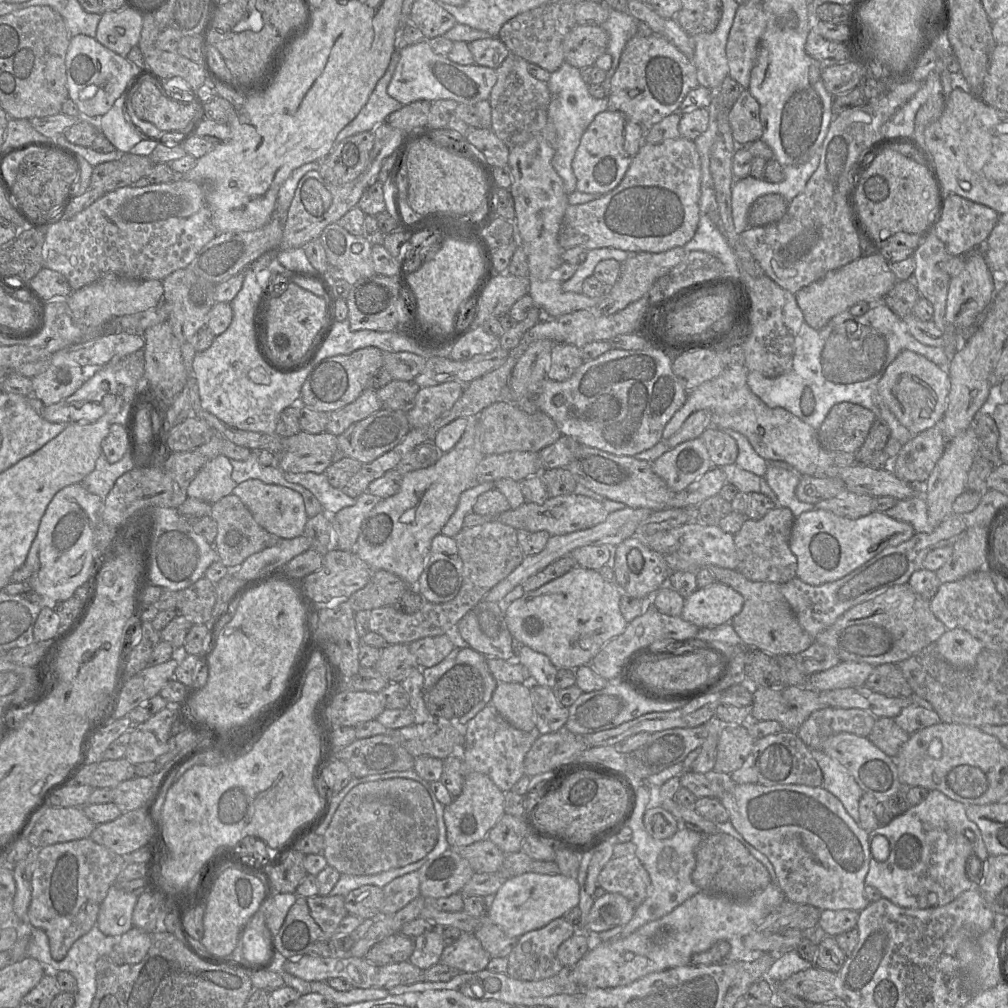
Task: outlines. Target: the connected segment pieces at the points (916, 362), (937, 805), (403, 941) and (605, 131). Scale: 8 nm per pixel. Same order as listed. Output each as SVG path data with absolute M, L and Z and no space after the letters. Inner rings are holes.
M903 350L886 368L877 388L891 413L913 435L917 435L943 418L950 392L950 378L947 369L940 368L918 353Z
M930 790L926 796L926 798L919 804L915 806L910 806L910 808L905 811L903 814L895 817L892 821L890 821L886 825L878 825L872 831L869 831L869 848L870 848L870 862L869 862L869 870L865 877L865 885L872 886L877 888L882 897L890 900L892 903L904 907L904 908L912 908L912 909L925 909L934 906L943 906L951 901L953 901L960 893L971 889L977 885L976 880L970 878L972 873L979 872L983 861L985 861L989 853L985 847L983 842L980 830L978 826L966 816L966 806L961 802L950 799L945 794L938 790ZM929 893L936 893L937 901L933 906L927 900L927 896Z
M394 933L373 945L364 958L377 967L381 967L408 961L413 950L414 939L401 933Z
M607 109L597 114L583 133L572 160L576 190L602 195L612 191L624 178L643 142L643 129L625 113Z

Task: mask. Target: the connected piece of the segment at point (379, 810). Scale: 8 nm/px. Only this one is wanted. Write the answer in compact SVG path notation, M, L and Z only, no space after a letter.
M390 778L358 784L347 793L323 835L322 854L327 864L340 874L375 875L422 859L433 849L437 839L436 813L426 788L412 779Z

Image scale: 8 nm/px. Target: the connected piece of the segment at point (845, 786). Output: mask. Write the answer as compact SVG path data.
M822 750L810 752L822 771L822 787L841 801L847 813L859 825L859 801L864 794L863 790L846 767L837 760Z

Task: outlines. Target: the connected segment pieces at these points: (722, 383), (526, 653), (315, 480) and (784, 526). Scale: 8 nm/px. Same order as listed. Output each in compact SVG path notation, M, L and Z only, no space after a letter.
M727 365L720 375L688 391L685 403L666 424L662 440L674 435L693 412L707 409L713 414L711 426L732 429L745 435L765 460L784 461L802 475L825 477L825 471L834 463L832 453L820 446L816 431L790 411L767 406L749 388L748 372L745 365Z
M524 645L520 647L517 661L527 669L531 684L558 689L556 688L558 668L545 654Z
M284 472L284 478L309 490L319 500L324 512L329 515L335 515L341 509L353 506L357 502L357 498L349 497L342 489L334 488L325 473Z
M777 506L759 520L746 519L734 535L738 556L737 571L751 581L782 584L797 575L797 558L789 547L795 517L791 510Z

